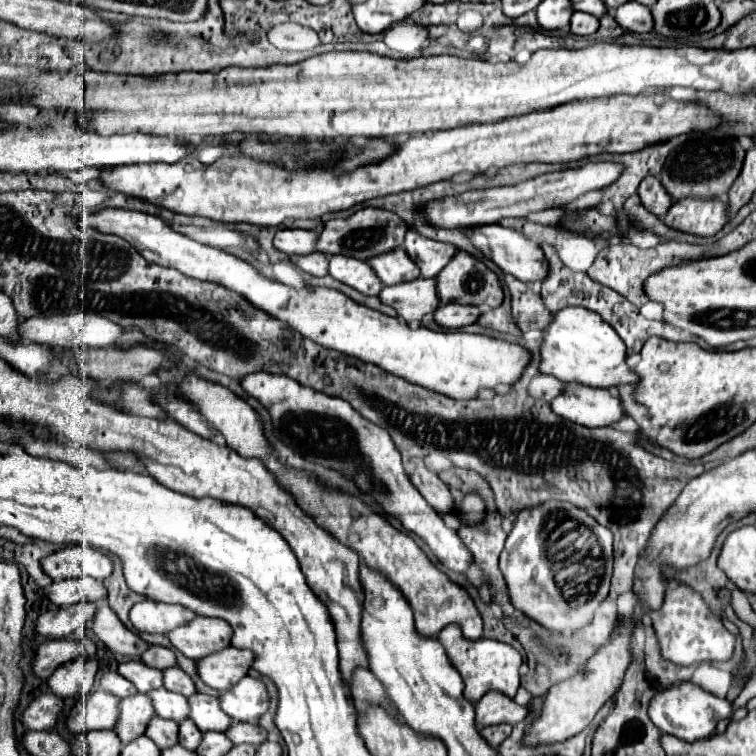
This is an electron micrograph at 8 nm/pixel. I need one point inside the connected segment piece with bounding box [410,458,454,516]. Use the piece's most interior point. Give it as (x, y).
(437, 494)

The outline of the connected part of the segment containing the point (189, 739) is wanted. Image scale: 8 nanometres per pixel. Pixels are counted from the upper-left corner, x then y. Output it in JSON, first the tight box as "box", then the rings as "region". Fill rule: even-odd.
{"box":[180,720,202,750],"region":[[[184,720],[180,724],[180,744],[188,750],[196,750],[202,742],[202,732],[192,724],[192,720]]]}

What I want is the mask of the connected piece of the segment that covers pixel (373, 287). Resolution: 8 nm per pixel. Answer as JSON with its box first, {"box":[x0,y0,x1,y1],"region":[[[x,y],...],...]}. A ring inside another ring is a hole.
{"box":[330,256,382,296],"region":[[[332,256],[330,276],[366,296],[378,296],[382,290],[382,282],[374,274],[374,270],[362,260],[350,260],[350,256]]]}

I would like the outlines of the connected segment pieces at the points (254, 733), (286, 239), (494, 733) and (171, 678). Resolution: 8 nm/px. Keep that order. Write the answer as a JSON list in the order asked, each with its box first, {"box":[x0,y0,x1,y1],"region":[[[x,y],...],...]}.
[{"box":[226,722,268,746],"region":[[[232,722],[232,726],[228,728],[226,736],[230,736],[230,740],[234,744],[254,744],[254,746],[260,746],[268,738],[268,730],[264,730],[258,724]]]},{"box":[274,228,318,256],"region":[[[282,228],[276,238],[274,246],[288,254],[288,256],[300,256],[300,254],[310,254],[316,250],[316,240],[318,240],[316,230],[298,230],[298,228]]]},{"box":[480,724,512,748],"region":[[[496,724],[496,726],[486,726],[480,730],[480,734],[490,742],[490,746],[498,748],[512,732],[512,726],[510,724]]]},{"box":[164,666,196,698],"region":[[[178,666],[164,670],[164,686],[172,692],[178,692],[178,694],[186,696],[186,698],[196,694],[196,686],[194,686],[192,678]]]}]

